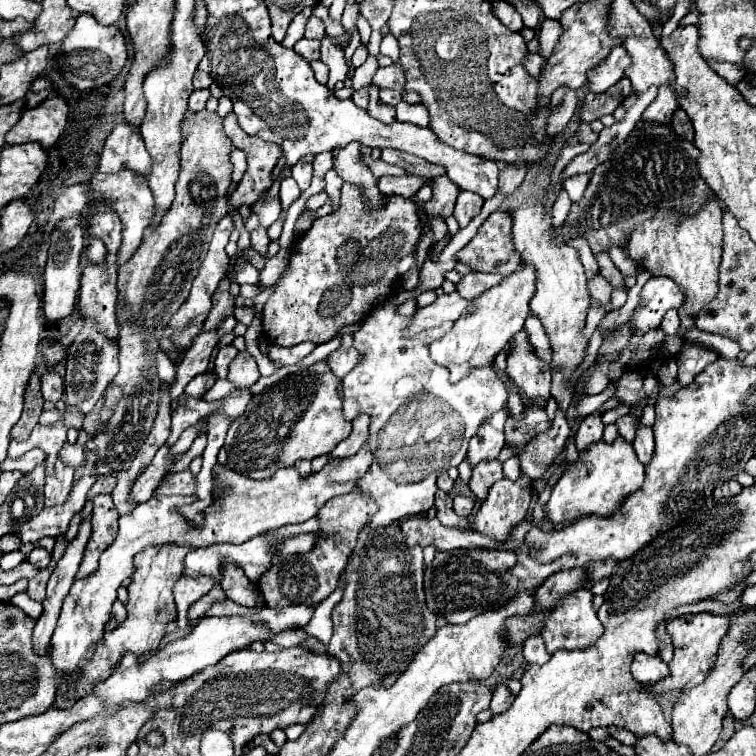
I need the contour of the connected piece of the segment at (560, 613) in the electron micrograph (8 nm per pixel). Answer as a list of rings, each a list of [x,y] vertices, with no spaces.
[[[581,588],[581,590],[575,590],[573,594],[567,594],[559,602],[559,606],[553,610],[553,614],[547,618],[547,624],[541,630],[547,652],[553,654],[553,652],[563,650],[563,648],[567,648],[567,650],[583,648],[583,646],[589,646],[591,642],[595,642],[595,638],[601,636],[603,624],[599,622],[591,600],[593,600],[593,592],[589,588]]]

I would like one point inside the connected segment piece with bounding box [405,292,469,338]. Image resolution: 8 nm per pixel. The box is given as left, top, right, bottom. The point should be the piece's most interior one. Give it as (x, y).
(449, 306)

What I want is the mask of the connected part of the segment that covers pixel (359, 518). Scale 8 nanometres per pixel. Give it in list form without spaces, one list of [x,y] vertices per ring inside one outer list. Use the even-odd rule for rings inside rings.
[[[351,492],[339,498],[331,498],[317,514],[319,520],[319,538],[315,548],[309,554],[295,554],[289,558],[281,558],[273,552],[271,568],[259,578],[259,588],[265,598],[265,604],[271,608],[287,608],[295,604],[321,604],[331,592],[335,592],[341,572],[345,570],[349,556],[357,544],[357,534],[361,532],[363,524],[375,512],[375,502],[363,496],[361,492]]]

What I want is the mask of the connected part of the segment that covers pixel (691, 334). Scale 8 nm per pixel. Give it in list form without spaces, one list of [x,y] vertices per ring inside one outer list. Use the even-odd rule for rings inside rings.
[[[691,328],[687,334],[685,334],[685,340],[695,340],[695,342],[703,342],[707,346],[711,346],[713,350],[717,350],[723,358],[729,358],[729,360],[735,360],[741,352],[739,344],[731,338],[725,338],[725,336],[719,336],[719,334],[709,334],[709,332],[701,332],[697,328]]]

